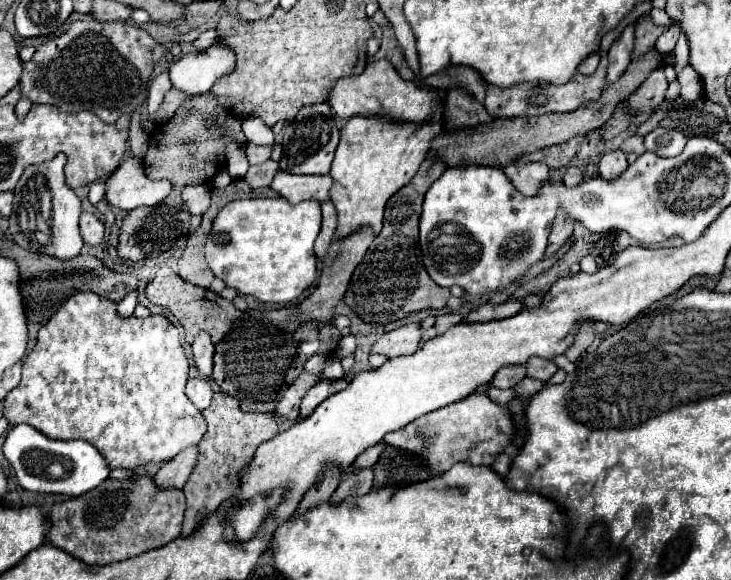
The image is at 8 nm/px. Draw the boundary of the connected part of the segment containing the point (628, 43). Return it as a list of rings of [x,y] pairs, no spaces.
[[[630,24],[608,50],[608,70],[606,70],[608,82],[616,82],[624,74],[624,68],[628,68],[632,58],[632,48],[634,48],[634,24]]]

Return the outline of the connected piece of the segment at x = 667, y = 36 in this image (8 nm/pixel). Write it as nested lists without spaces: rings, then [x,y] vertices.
[[[672,24],[670,30],[664,32],[664,34],[656,40],[656,52],[662,54],[662,56],[670,54],[670,52],[674,50],[674,46],[676,46],[678,36],[680,36],[680,28],[678,28],[678,24]]]

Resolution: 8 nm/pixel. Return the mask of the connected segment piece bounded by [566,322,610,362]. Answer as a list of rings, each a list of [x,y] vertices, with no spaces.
[[[584,322],[582,328],[580,328],[580,332],[576,334],[576,340],[574,340],[572,348],[566,352],[566,358],[572,360],[572,362],[580,360],[580,356],[582,356],[582,354],[586,352],[586,348],[592,344],[594,336],[596,336],[596,334],[604,334],[608,328],[610,328],[610,324],[604,324],[604,322]]]

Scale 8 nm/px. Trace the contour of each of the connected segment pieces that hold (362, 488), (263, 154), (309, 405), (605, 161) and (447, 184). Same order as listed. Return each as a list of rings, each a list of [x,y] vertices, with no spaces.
[[[364,468],[364,470],[354,470],[350,476],[342,478],[338,490],[332,494],[332,504],[338,506],[342,504],[348,496],[364,496],[370,492],[372,488],[372,478],[374,478],[374,472],[372,468]]]
[[[250,144],[248,146],[248,160],[250,164],[260,164],[260,162],[266,162],[272,154],[272,146],[258,146],[258,144]]]
[[[322,378],[322,380],[318,380],[318,382],[308,390],[308,394],[304,396],[304,400],[302,400],[302,404],[300,404],[300,418],[310,416],[322,400],[326,400],[328,396],[344,390],[346,386],[348,386],[348,380],[344,380],[344,378],[340,378],[340,380],[324,380],[324,378]]]
[[[622,150],[606,152],[606,154],[602,154],[602,158],[600,158],[598,174],[600,174],[604,180],[616,180],[626,168],[628,168],[628,162],[626,162],[626,154],[624,154]]]
[[[448,168],[424,196],[420,214],[420,250],[424,268],[438,286],[450,288],[458,284],[466,294],[474,298],[500,292],[518,282],[530,270],[530,266],[538,264],[544,258],[546,240],[558,208],[576,214],[576,188],[548,182],[542,186],[538,196],[530,198],[520,194],[516,186],[512,186],[510,178],[498,168]]]

